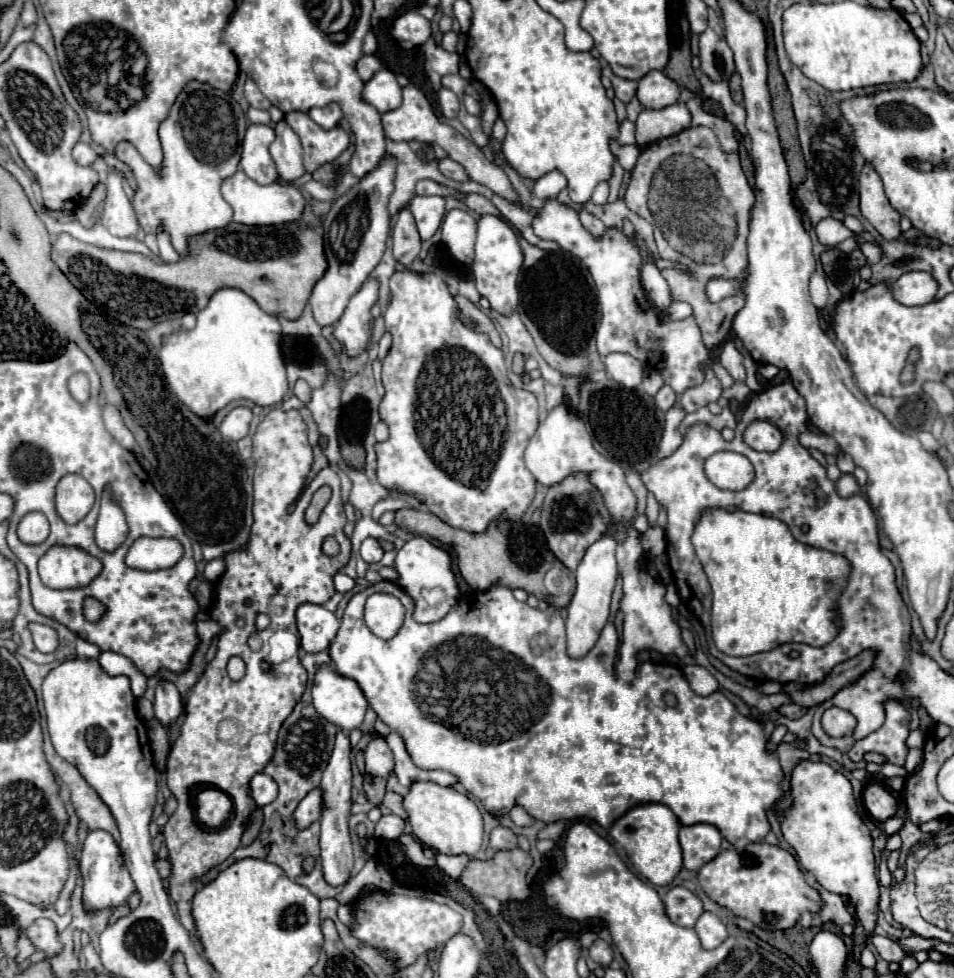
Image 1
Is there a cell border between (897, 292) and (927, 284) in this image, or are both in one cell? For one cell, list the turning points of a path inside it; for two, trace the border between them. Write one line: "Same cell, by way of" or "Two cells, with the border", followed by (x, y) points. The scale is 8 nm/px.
Same cell, by way of (904, 296)

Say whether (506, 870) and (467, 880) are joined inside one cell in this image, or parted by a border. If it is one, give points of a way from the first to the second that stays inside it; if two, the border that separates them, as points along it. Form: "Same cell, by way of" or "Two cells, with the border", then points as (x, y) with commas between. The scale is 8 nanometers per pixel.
Same cell, by way of (487, 878)

